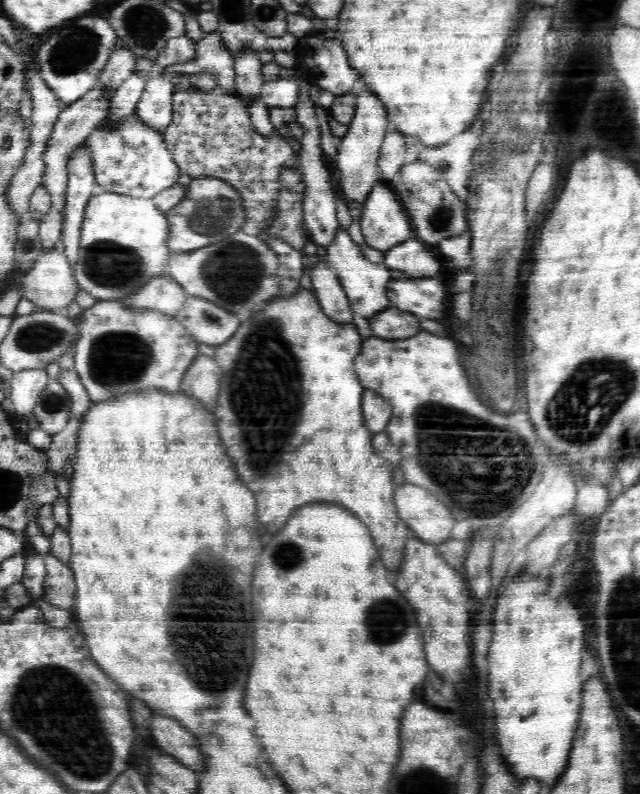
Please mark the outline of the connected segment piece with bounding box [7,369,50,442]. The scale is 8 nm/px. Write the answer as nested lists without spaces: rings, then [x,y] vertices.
[[[24,369],[15,372],[9,381],[7,396],[12,400],[14,413],[18,415],[18,423],[14,426],[18,438],[21,437],[20,440],[28,442],[31,430],[27,424],[28,417],[33,414],[34,406],[50,380],[44,369]]]

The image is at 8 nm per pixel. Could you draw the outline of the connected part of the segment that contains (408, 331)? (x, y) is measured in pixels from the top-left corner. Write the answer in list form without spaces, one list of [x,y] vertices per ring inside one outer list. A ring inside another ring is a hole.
[[[388,308],[369,318],[373,336],[384,340],[402,340],[420,332],[419,317]],[[392,336],[392,338],[390,338]]]

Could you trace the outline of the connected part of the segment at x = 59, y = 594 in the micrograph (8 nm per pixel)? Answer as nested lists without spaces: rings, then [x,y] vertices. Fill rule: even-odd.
[[[52,553],[44,557],[46,574],[44,577],[43,600],[64,610],[72,610],[75,604],[76,585],[73,570]]]

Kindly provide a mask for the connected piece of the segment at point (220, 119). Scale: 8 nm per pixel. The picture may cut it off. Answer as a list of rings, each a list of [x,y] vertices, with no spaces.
[[[219,84],[212,91],[204,91],[198,87],[187,90],[180,90],[174,93],[172,98],[173,117],[170,126],[163,132],[163,137],[168,150],[174,157],[174,162],[179,168],[180,174],[188,174],[192,179],[196,178],[219,178],[227,182],[238,192],[243,203],[243,213],[245,220],[254,222],[258,227],[257,236],[277,254],[279,268],[277,269],[278,279],[280,279],[280,292],[278,296],[292,296],[300,290],[300,279],[304,269],[303,254],[300,250],[292,247],[290,243],[280,237],[268,237],[266,230],[272,226],[276,220],[276,200],[280,194],[280,172],[283,164],[289,158],[294,157],[294,149],[289,145],[281,134],[269,137],[262,136],[252,124],[247,107],[238,93],[226,93]]]

